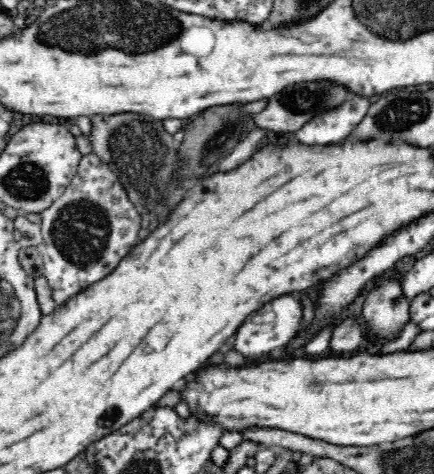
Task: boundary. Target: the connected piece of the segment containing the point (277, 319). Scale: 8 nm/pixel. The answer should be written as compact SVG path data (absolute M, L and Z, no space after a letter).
M301 293L282 295L250 314L244 324L235 332L235 345L233 350L247 356L246 360L252 360L254 356L273 353L288 346L289 342L302 332L303 305Z

